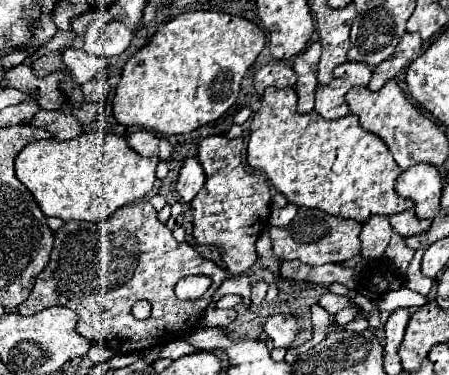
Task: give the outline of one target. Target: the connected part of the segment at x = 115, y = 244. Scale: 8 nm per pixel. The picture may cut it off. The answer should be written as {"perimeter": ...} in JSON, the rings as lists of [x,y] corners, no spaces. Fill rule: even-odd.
{"perimeter":[[[135,202],[127,204],[127,208],[119,208],[113,216],[109,216],[105,222],[91,224],[91,222],[65,222],[55,232],[55,246],[51,252],[51,260],[47,268],[37,276],[35,286],[23,302],[17,312],[23,316],[31,316],[41,312],[43,308],[51,306],[67,306],[79,316],[77,332],[85,336],[91,344],[103,344],[115,354],[133,354],[133,352],[149,352],[157,350],[175,338],[187,338],[191,332],[201,328],[201,320],[205,316],[207,304],[211,302],[211,296],[217,292],[217,288],[227,278],[225,268],[217,266],[213,260],[203,258],[195,246],[187,242],[177,242],[171,234],[171,230],[159,222],[157,210],[149,202]],[[189,274],[205,274],[213,280],[211,288],[197,300],[179,300],[173,292],[179,278]],[[137,300],[149,300],[151,302],[151,316],[147,320],[135,320],[131,316],[131,306]]]}

